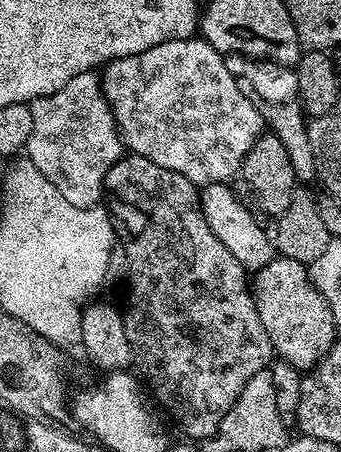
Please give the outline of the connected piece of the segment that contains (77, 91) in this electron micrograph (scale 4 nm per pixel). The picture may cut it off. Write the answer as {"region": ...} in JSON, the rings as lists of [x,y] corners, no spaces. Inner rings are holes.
{"region":[[[92,71],[80,73],[80,77],[72,77],[64,89],[33,100],[29,108],[32,113],[32,137],[28,137],[25,158],[30,159],[32,165],[36,165],[36,169],[40,169],[40,173],[44,173],[44,177],[56,185],[56,189],[60,189],[60,197],[64,197],[68,205],[99,206],[104,199],[108,169],[112,169],[112,165],[116,165],[116,161],[124,154],[124,144],[118,134],[114,114],[106,94],[102,92],[101,78]]]}

